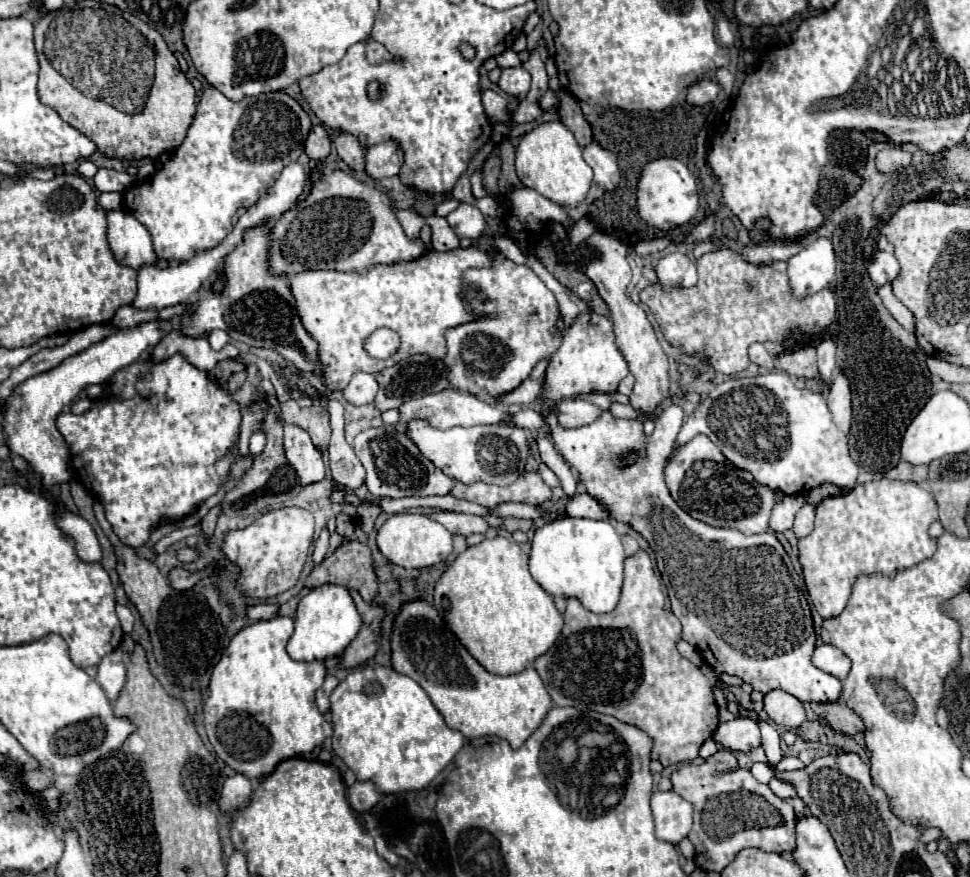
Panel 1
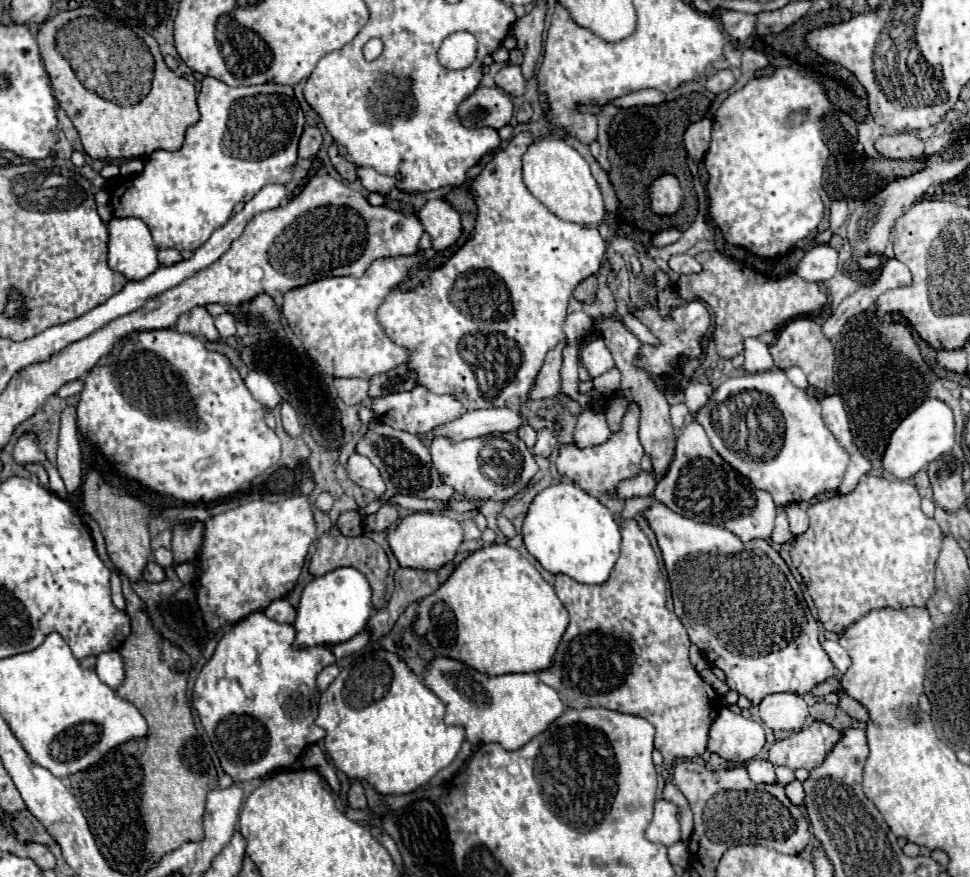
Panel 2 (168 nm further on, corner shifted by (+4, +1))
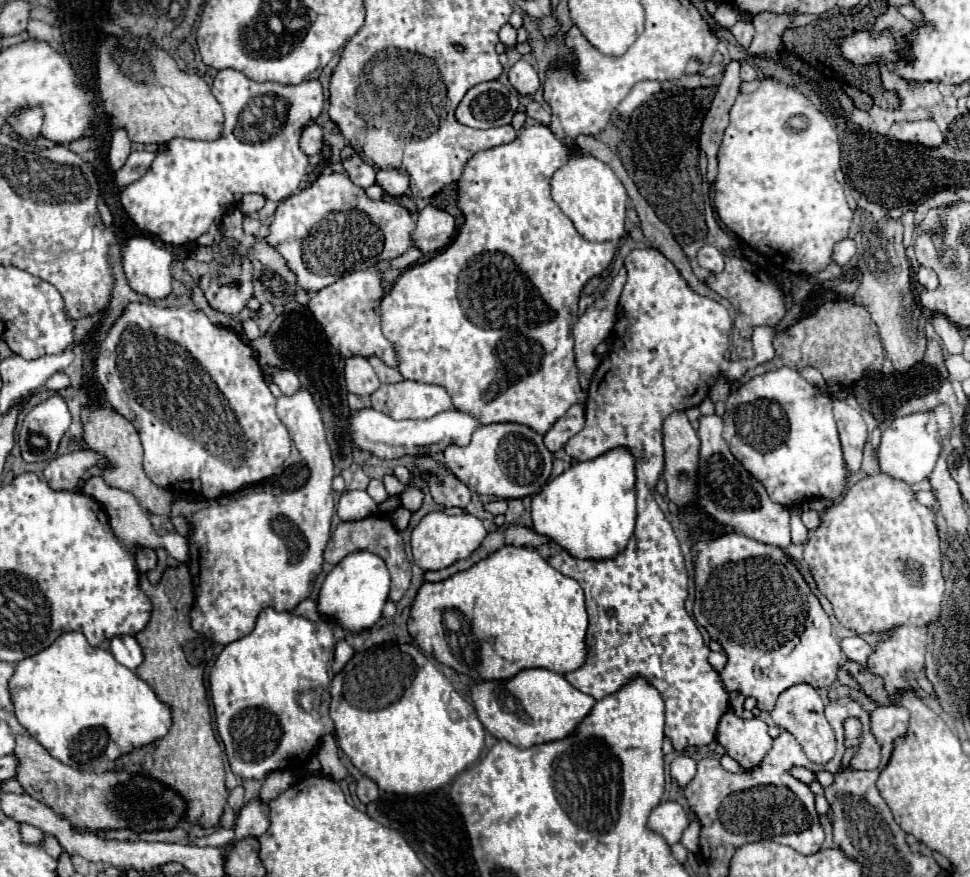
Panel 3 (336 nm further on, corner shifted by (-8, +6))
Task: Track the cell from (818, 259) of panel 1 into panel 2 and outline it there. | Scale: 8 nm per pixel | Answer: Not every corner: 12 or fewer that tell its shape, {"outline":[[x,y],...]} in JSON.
{"outline":[[816,245],[804,253],[796,275],[826,281],[838,267],[838,251]]}

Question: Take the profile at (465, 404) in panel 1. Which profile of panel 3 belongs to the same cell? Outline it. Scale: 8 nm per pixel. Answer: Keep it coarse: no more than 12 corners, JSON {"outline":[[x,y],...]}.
{"outline":[[382,384],[372,408],[396,420],[428,420],[452,408],[444,388]]}

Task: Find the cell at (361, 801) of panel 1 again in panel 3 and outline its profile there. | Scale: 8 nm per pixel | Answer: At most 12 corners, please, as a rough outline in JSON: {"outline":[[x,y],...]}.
{"outline":[[362,776],[356,786],[356,796],[362,804],[378,798],[378,786]]}

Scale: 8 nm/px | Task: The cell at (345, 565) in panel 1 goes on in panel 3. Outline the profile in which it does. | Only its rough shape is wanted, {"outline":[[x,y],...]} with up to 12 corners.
{"outline":[[388,514],[340,522],[324,550],[338,564],[368,550],[390,570],[390,600],[410,586],[412,566]]}

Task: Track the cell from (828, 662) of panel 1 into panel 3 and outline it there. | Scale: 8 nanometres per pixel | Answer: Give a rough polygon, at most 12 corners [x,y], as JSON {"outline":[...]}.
{"outline":[[860,636],[844,638],[846,658],[866,664],[872,648]]}

